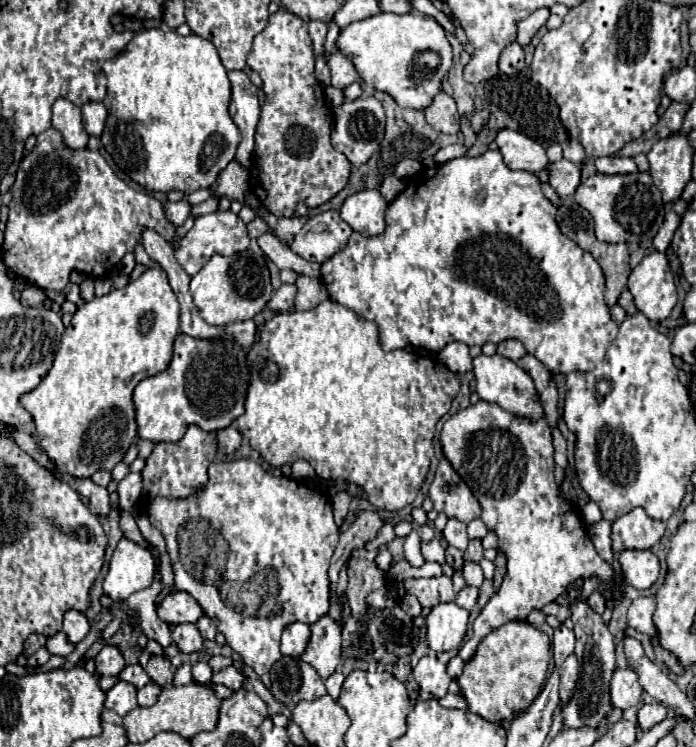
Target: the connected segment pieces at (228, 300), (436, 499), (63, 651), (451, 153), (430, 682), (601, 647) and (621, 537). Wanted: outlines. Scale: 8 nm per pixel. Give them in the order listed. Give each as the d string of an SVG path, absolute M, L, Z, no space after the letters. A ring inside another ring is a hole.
M250 250L234 256L214 254L210 262L196 276L192 276L190 292L194 296L196 308L200 310L200 316L208 324L222 326L230 322L250 320L256 314L260 314L266 308L268 300L272 298L272 284L266 258Z
M442 458L439 462L433 482L429 487L428 496L433 502L433 509L438 513L443 513L448 518L456 518L464 524L468 524L470 520L480 516L480 504L474 498L474 494L470 492L470 488L464 484L464 480L456 474L456 470L450 466L450 462L446 458Z
M56 632L56 636L50 636L48 642L46 642L46 648L50 654L56 654L56 656L68 656L76 646L74 644L68 644L68 636L64 636L64 632Z
M452 144L452 146L446 146L446 148L438 150L436 156L434 156L434 160L436 160L438 164L444 164L444 162L450 162L450 160L460 158L460 156L464 156L464 154L466 154L466 148L464 148L462 144Z
M434 654L424 656L414 668L414 680L420 684L422 690L430 692L436 698L446 696L450 676L446 674L446 664L442 664Z
M570 588L568 592L568 606L572 610L572 622L574 622L574 634L576 634L576 658L580 660L580 678L574 690L574 696L570 698L568 706L562 708L564 714L564 726L566 728L580 728L580 726L592 726L596 728L600 720L612 710L610 704L610 692L608 684L612 678L612 672L616 668L616 656L614 656L614 636L606 628L600 614L596 614L586 600L582 600L580 588Z
M634 508L612 522L612 550L622 552L626 548L652 548L664 536L664 530L664 522L652 520L642 508Z

